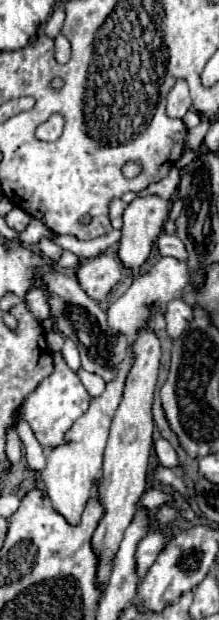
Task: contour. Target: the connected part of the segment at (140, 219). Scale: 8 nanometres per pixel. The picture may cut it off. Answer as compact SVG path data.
M138 196L124 210L118 258L126 268L140 268L168 218L170 202L160 196Z

